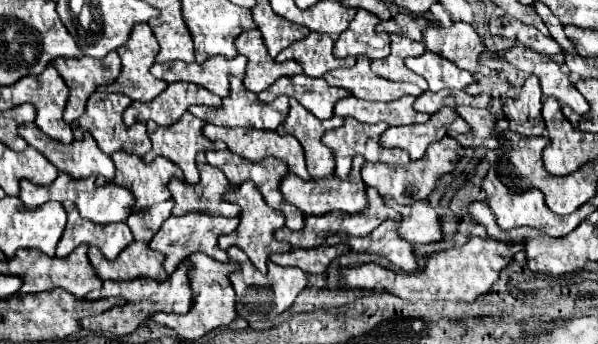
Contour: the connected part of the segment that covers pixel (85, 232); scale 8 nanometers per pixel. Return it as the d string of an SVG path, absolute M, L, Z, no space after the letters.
M64 202L64 208L68 212L68 224L56 246L58 258L68 256L80 244L88 244L100 248L106 258L114 260L132 242L128 224L96 224L82 218L72 202Z

